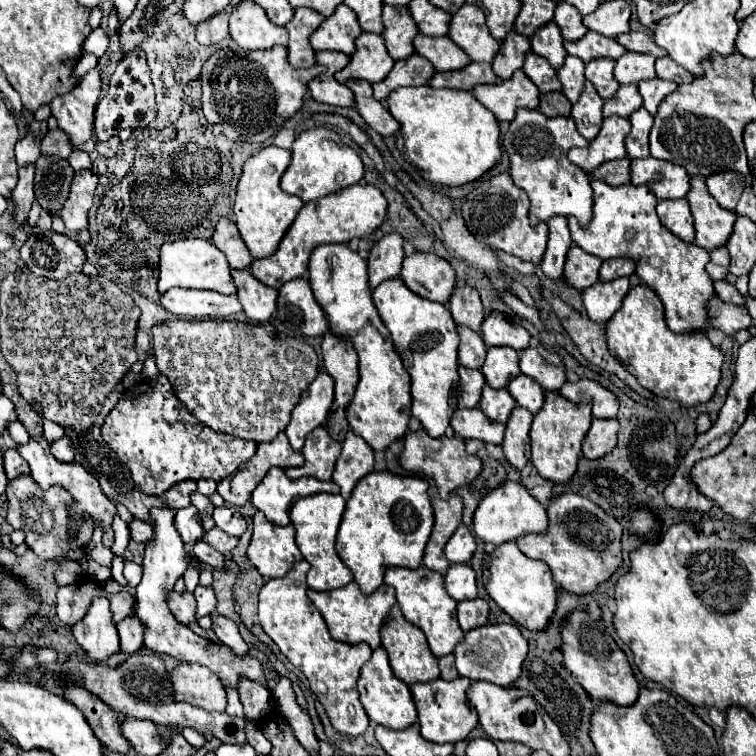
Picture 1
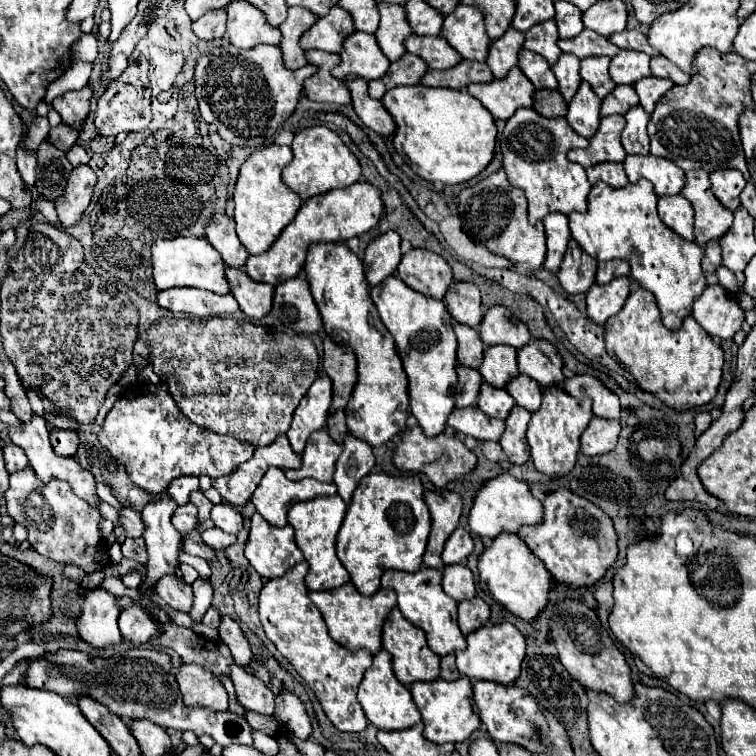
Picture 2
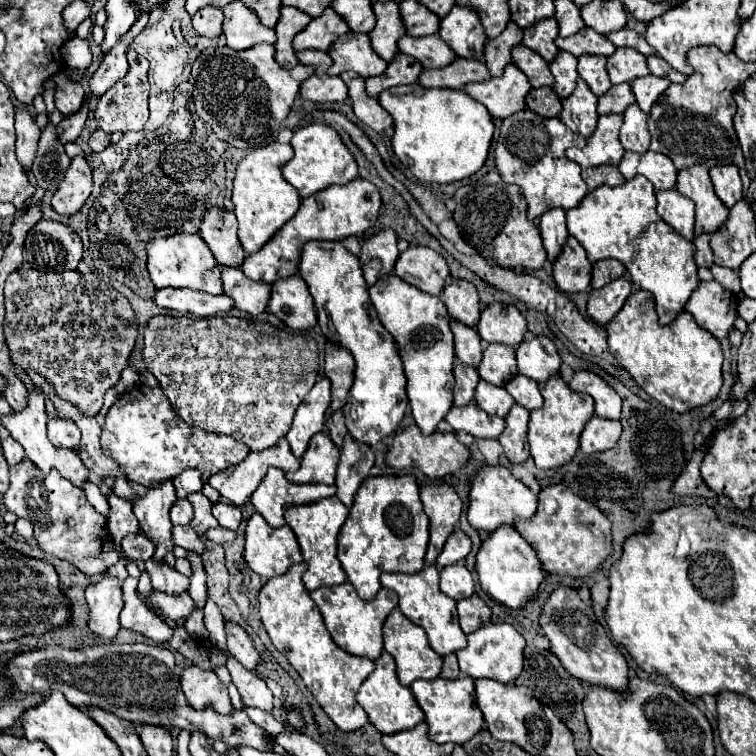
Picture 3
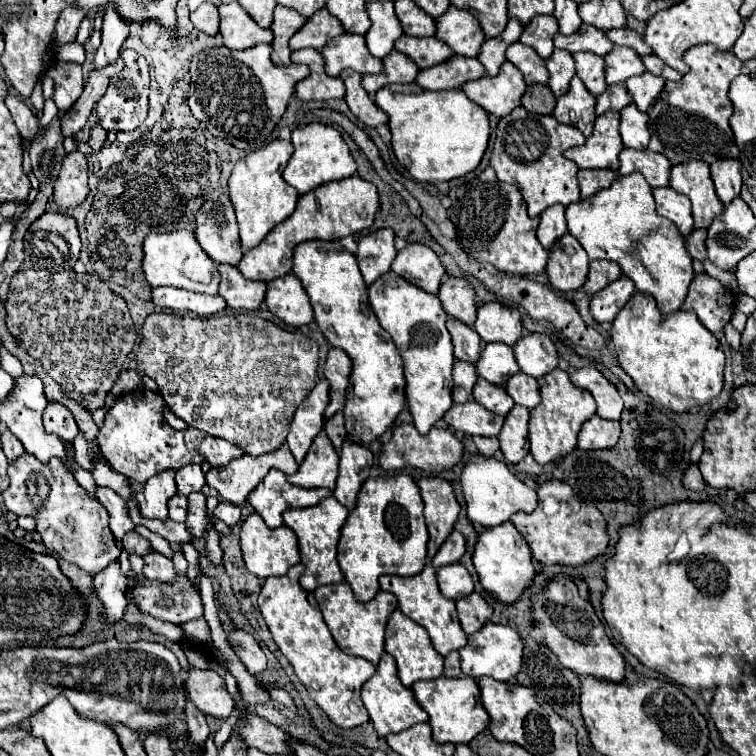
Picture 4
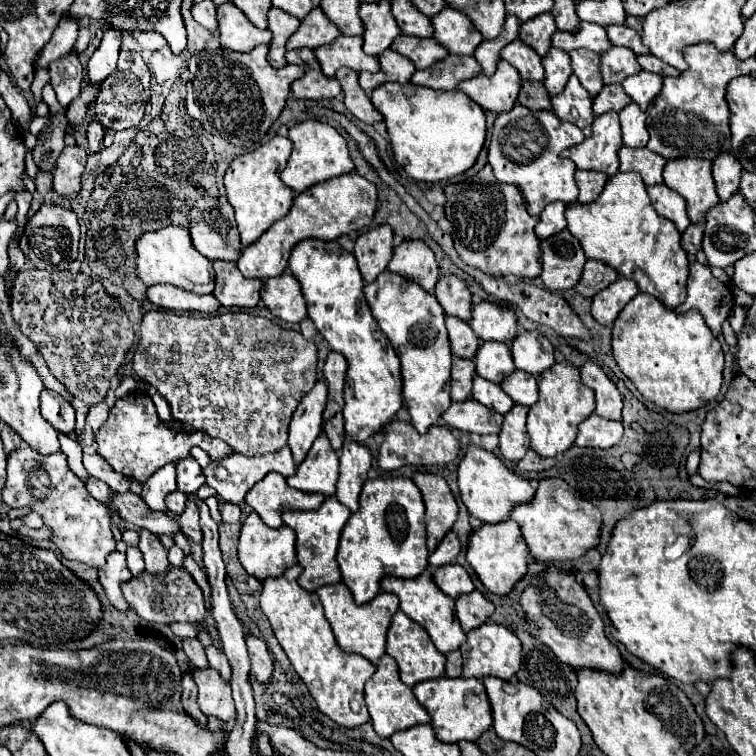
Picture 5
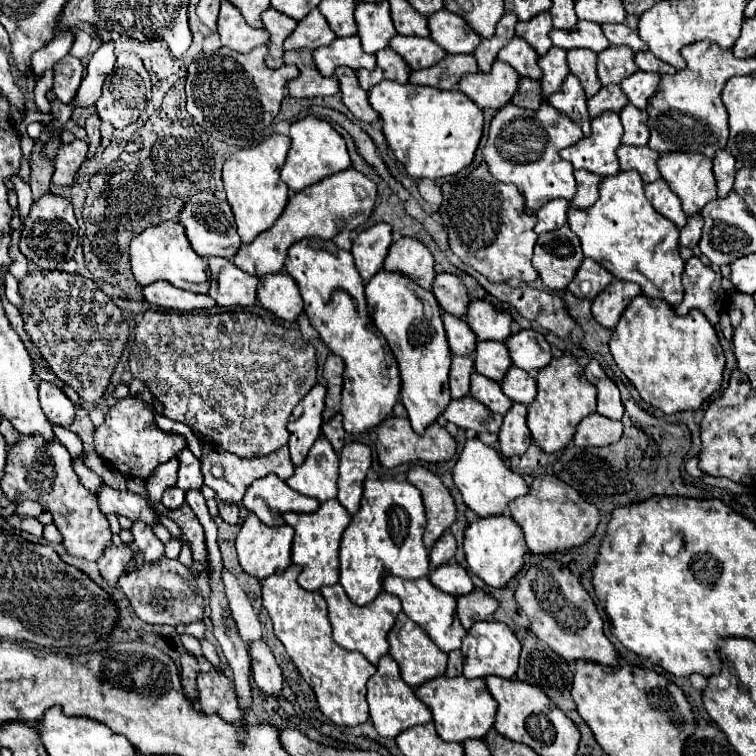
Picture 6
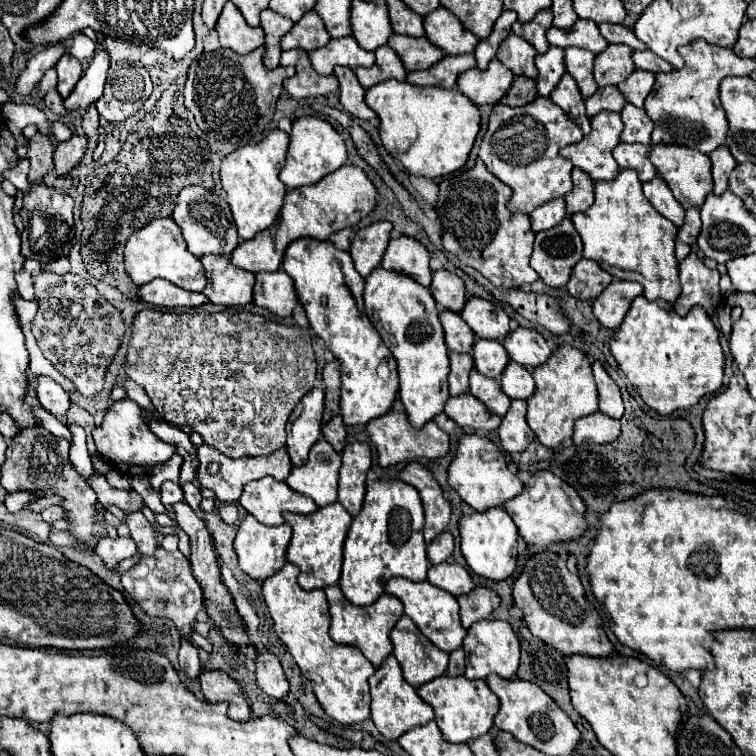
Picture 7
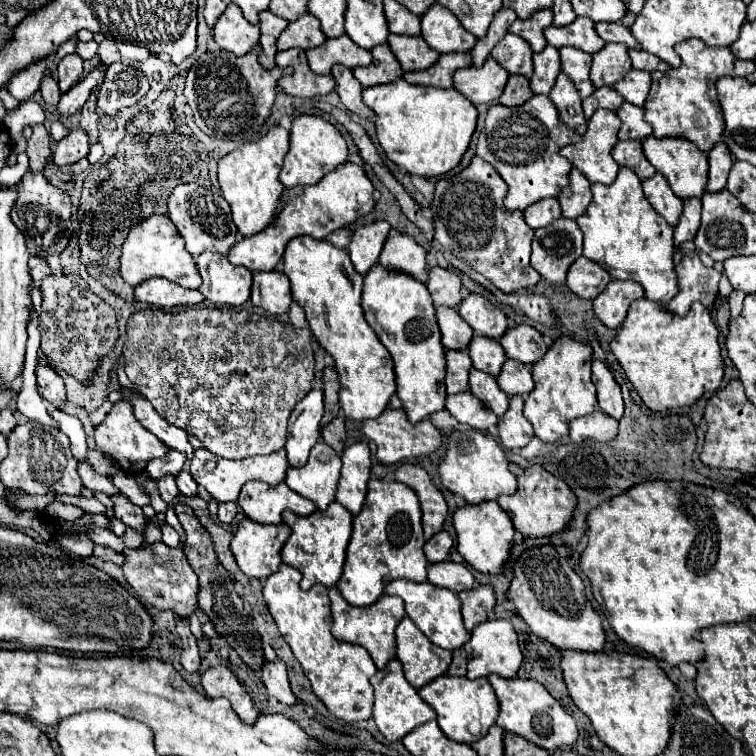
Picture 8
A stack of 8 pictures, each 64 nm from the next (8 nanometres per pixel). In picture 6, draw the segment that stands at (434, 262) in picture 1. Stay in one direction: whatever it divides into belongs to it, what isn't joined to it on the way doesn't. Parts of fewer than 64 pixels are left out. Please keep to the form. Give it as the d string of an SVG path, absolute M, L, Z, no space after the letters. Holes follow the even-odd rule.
M400 238L392 242L384 268L390 272L400 272L418 282L418 286L430 290L434 282L434 258L428 248L416 238Z

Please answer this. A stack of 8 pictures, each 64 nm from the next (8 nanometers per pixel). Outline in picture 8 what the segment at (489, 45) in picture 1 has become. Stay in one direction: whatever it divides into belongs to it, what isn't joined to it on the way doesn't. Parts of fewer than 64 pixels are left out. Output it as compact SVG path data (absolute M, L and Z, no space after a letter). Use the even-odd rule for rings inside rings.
M432 4L422 14L422 38L436 52L468 52L476 44L476 36L462 28L458 18L440 4Z

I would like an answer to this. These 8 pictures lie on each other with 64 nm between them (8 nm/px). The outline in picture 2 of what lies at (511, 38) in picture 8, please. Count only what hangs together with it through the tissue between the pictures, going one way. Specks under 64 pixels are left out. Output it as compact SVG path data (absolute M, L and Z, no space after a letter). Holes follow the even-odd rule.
M526 48L520 50L520 56L518 56L518 66L520 70L530 78L530 82L536 86L536 90L542 90L542 88L558 88L558 82L556 82L556 76L552 74L548 62L538 56L536 52L530 52Z

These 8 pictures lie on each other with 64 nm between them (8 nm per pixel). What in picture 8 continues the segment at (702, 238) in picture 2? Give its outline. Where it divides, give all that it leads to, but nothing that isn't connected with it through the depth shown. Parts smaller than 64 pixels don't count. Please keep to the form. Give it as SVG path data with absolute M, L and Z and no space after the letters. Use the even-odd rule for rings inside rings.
M648 136L642 140L642 144L650 164L666 176L678 198L700 198L704 194L708 182L708 154L700 152L700 148L692 144L692 140L680 140L674 136L668 136L668 140L656 140L654 136Z

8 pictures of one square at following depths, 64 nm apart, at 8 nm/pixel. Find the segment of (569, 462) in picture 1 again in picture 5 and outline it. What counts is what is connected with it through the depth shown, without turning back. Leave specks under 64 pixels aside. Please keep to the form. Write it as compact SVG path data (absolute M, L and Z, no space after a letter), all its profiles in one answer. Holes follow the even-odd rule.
M556 362L548 372L540 374L540 398L528 412L530 448L540 456L558 456L566 452L576 438L578 424L594 412L594 392L586 384L580 384L580 370L572 362Z

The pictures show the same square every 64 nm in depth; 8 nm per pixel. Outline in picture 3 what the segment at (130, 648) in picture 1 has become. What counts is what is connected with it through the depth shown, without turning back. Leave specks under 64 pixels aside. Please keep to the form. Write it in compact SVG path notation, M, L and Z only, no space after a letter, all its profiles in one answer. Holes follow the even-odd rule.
M126 578L122 582L122 590L124 590L124 610L120 614L120 624L128 630L140 632L146 638L154 640L154 642L168 642L174 636L174 630L154 612L148 612L148 608L144 606L144 602L136 596L136 588L138 588L138 580L136 578Z

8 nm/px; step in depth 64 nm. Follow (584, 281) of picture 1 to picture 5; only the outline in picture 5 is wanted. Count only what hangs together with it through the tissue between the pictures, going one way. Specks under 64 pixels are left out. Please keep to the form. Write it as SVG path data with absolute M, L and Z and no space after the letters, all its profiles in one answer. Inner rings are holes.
M568 230L540 240L540 278L548 290L572 288L582 274L584 262L582 246Z

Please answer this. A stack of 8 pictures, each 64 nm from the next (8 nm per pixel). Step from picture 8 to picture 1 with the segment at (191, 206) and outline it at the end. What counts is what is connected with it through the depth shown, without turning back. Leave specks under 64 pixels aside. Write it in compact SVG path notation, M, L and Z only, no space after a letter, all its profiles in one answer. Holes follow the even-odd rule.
M220 218L214 234L212 234L212 244L224 252L224 256L228 258L230 268L238 268L244 270L250 266L252 256L244 244L244 240L240 240L240 232L236 228L236 224L230 218Z

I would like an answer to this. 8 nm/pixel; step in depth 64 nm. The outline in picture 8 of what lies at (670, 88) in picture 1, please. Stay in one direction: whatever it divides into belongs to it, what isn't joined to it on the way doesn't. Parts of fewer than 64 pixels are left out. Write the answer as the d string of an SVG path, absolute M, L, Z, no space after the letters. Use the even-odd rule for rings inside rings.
M630 70L620 82L616 82L614 90L628 102L642 106L646 102L650 90L650 74L644 70Z

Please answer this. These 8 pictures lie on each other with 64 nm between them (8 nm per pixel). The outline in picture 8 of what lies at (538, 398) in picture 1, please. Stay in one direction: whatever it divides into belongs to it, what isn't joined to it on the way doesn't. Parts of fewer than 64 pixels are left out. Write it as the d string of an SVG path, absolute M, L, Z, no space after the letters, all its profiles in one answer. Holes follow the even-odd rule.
M506 360L502 366L502 372L496 380L498 380L498 386L508 396L514 396L514 394L526 396L534 388L530 368L526 364L520 364L518 360Z

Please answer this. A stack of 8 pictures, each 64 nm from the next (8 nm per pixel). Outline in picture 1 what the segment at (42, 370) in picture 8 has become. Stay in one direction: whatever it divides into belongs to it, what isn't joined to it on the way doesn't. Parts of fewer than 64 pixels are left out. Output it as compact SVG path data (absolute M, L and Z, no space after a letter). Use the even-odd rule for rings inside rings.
M62 436L60 440L52 442L52 454L62 460L62 462L72 462L74 460L74 448L72 448L72 440L68 436Z

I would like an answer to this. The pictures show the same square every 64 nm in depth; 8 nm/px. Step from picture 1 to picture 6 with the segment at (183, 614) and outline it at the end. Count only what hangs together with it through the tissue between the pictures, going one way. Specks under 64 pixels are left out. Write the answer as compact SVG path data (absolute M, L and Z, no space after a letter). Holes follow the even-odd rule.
M136 520L130 530L134 534L134 544L144 554L144 560L154 562L164 554L164 544L158 540L158 536L152 532L152 528L148 524L144 524L142 520Z

